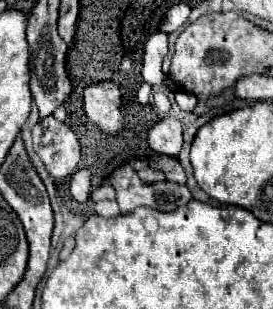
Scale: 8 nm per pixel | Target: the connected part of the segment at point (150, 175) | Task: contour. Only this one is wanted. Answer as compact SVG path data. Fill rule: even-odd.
M146 167L142 171L138 171L138 177L144 181L144 183L160 183L160 181L166 181L164 173L162 171L156 171L152 167Z

